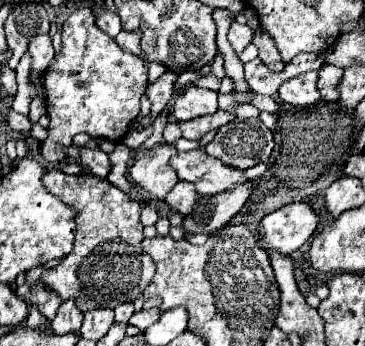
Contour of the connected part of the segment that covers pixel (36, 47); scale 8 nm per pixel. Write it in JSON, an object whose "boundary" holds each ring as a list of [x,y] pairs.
{"boundary":[[[37,35],[29,43],[29,55],[31,55],[31,69],[33,73],[41,75],[49,67],[51,59],[55,57],[51,37],[49,35]]]}

